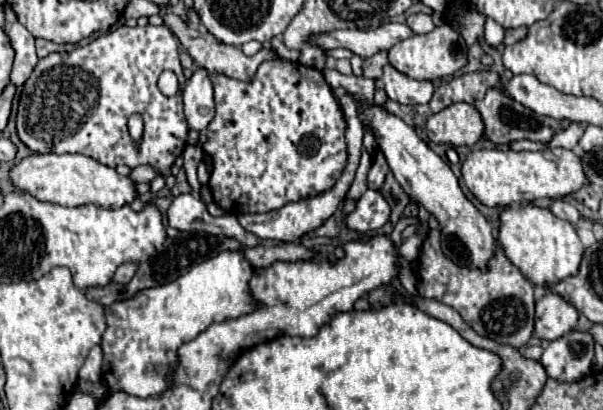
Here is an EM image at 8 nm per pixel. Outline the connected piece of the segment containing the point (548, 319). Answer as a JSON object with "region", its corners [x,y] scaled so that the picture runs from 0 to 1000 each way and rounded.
{"region":[[[909,710],[889,739],[889,807],[899,827],[925,827],[945,812],[959,788],[959,754],[932,729],[925,715]]]}

